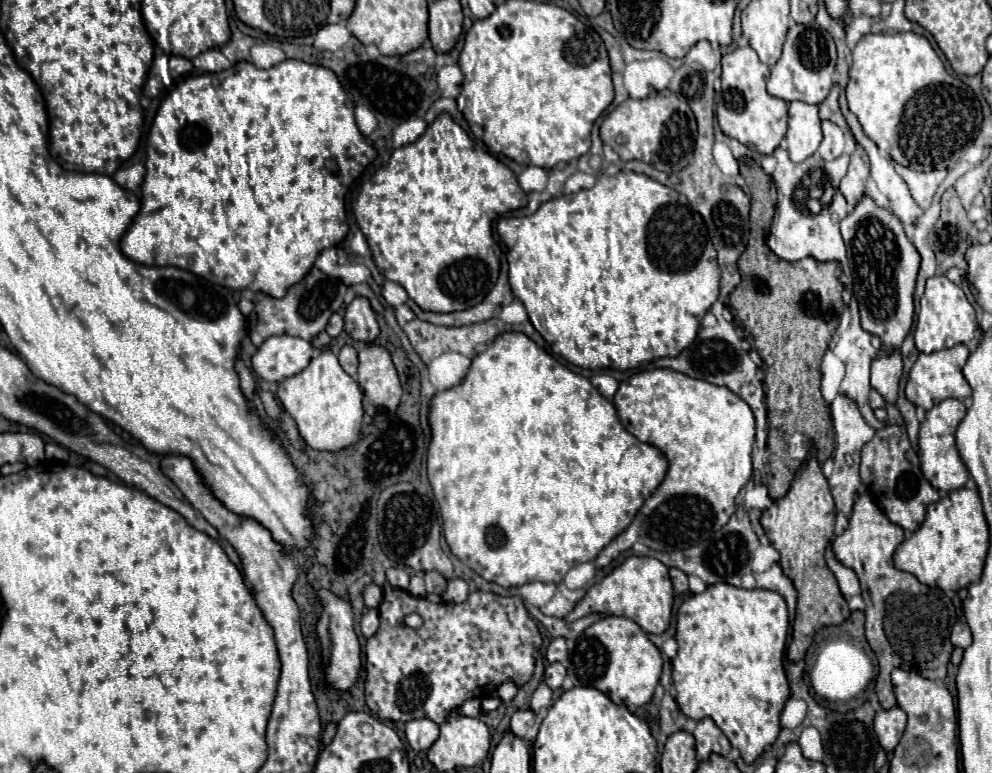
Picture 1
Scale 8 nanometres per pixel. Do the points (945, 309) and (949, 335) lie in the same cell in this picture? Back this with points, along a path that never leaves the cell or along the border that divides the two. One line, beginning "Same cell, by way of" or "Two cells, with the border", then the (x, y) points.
Same cell, by way of (946, 330)

